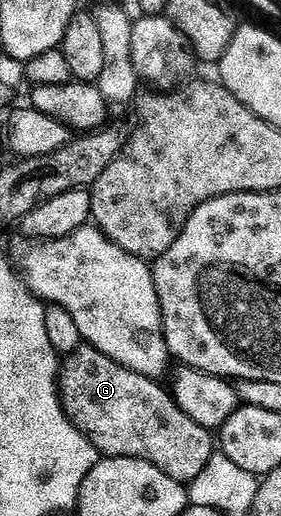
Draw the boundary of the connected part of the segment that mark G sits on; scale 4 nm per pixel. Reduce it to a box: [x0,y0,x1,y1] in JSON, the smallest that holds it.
[58,343,216,483]

